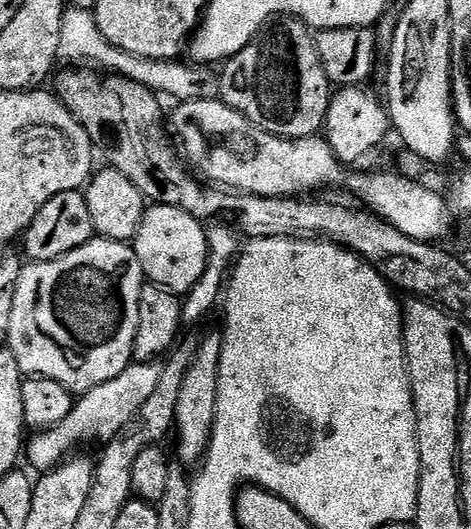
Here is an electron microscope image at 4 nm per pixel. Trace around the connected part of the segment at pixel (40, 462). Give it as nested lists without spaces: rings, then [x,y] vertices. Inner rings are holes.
[[[161,361],[129,363],[113,380],[104,381],[81,395],[73,403],[70,414],[62,424],[33,435],[26,446],[26,460],[28,458],[31,466],[38,470],[38,473],[45,474],[56,469],[80,444],[98,439],[107,442],[126,424],[132,422],[142,405],[150,400],[152,393],[157,391],[163,372],[164,365]]]

